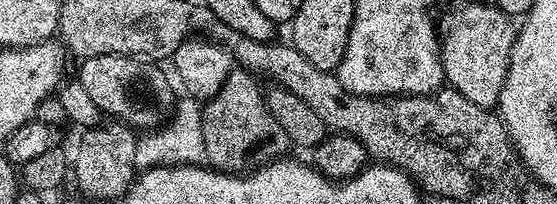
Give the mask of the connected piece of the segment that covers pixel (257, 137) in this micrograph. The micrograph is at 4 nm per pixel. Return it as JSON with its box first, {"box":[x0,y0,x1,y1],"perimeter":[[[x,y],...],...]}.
{"box":[201,68,291,175],"perimeter":[[[233,68],[231,75],[227,75],[227,83],[223,83],[223,87],[219,87],[215,96],[204,102],[201,114],[203,115],[205,161],[219,173],[248,175],[253,170],[269,164],[270,161],[284,158],[288,154],[285,152],[291,149],[287,131],[283,131],[283,127],[279,127],[275,115],[271,115],[271,111],[267,107],[262,82],[248,69]]]}

